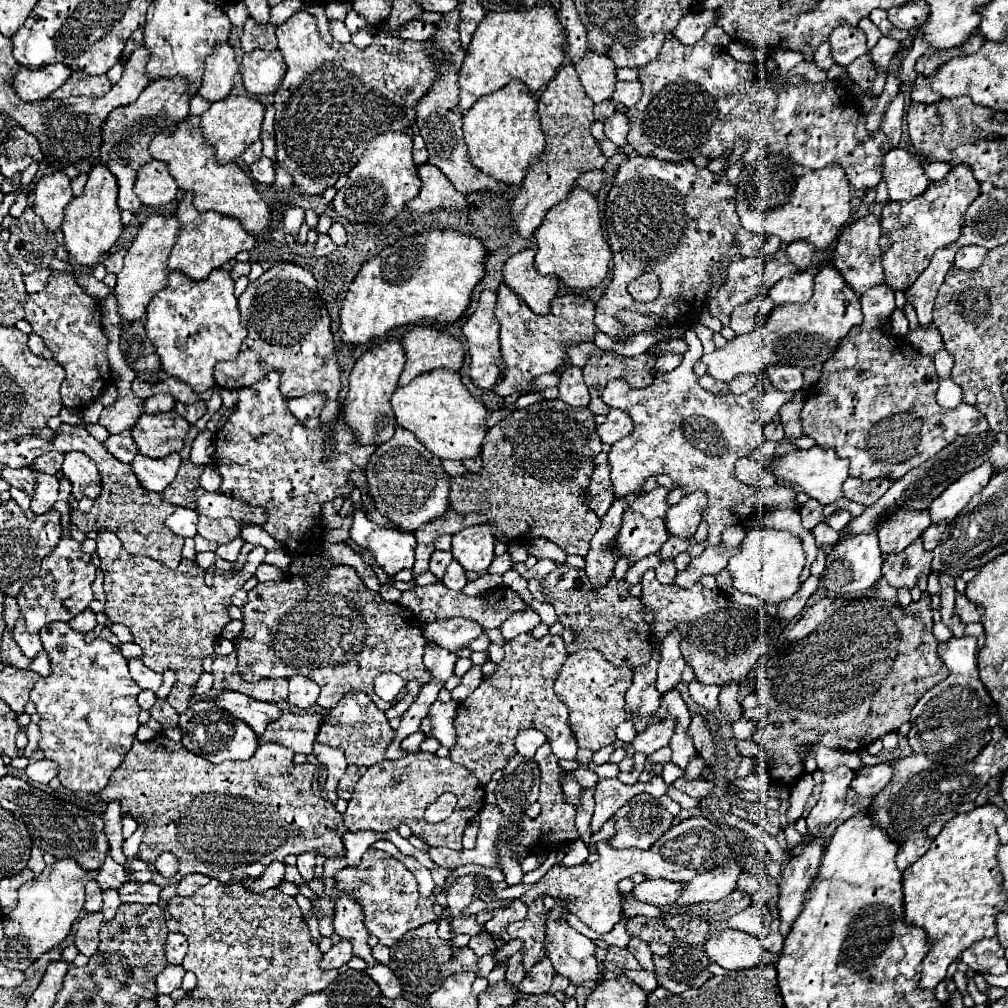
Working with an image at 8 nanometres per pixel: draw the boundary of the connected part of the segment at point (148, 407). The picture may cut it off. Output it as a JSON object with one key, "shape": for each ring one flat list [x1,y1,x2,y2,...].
{"shape":[[154,394,150,398,144,400,144,410,150,412,150,414,156,414,156,412,168,412,174,408,174,398,170,394]]}

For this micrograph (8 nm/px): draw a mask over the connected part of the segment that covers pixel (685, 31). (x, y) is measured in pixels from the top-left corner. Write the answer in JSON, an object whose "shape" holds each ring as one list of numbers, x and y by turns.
{"shape":[[702,10,698,14,684,16,672,34,680,44,696,44,698,40,702,40,706,28,712,26,714,22,716,22,716,12]]}

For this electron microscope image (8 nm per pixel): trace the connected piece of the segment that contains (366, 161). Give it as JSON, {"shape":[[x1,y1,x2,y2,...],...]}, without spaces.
{"shape":[[384,132,372,138,358,164,350,170,348,182,334,196,334,212,350,224,386,224,420,192,420,178,412,162,412,138,408,134]]}

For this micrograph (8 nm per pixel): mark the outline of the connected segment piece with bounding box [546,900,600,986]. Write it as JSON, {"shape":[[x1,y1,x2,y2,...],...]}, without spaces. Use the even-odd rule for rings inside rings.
{"shape":[[556,900,556,908,548,915,546,931,546,956,552,962,556,974,564,976,570,980,570,984,580,986,584,982,596,982,600,970,598,970,598,962,594,958,594,950,596,944,592,940,588,940,586,936,578,934,574,928,570,928,566,922,566,906,564,902]]}

